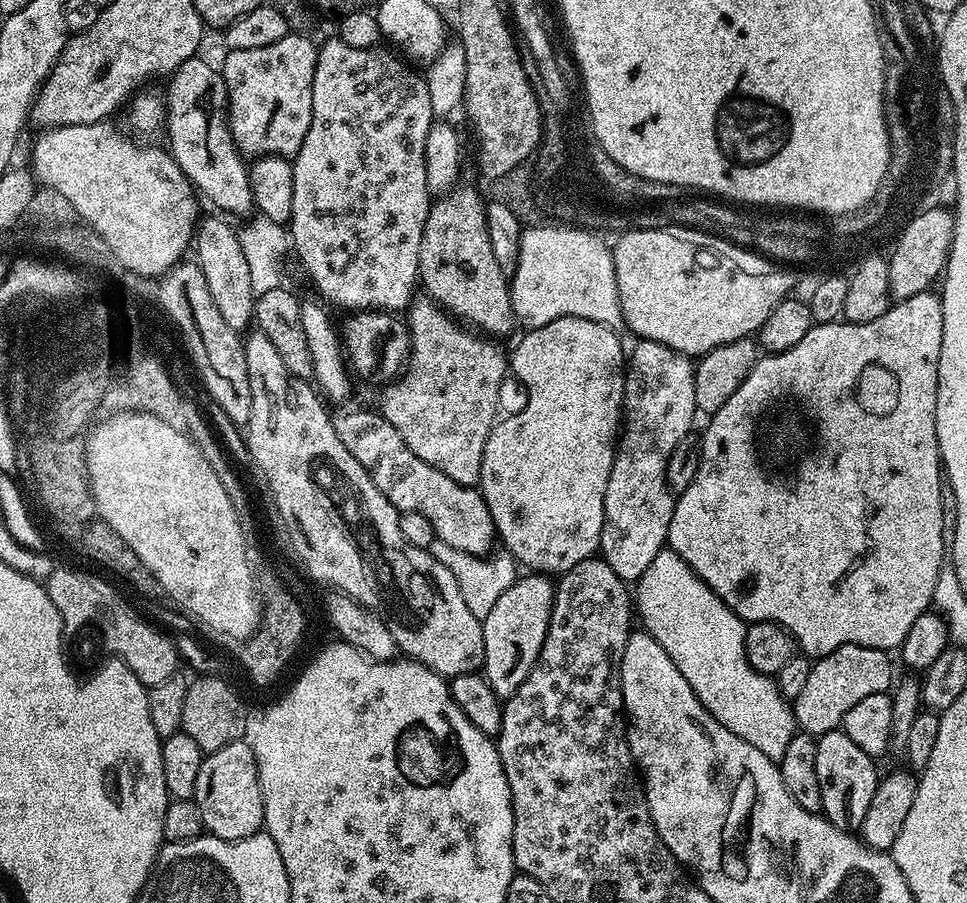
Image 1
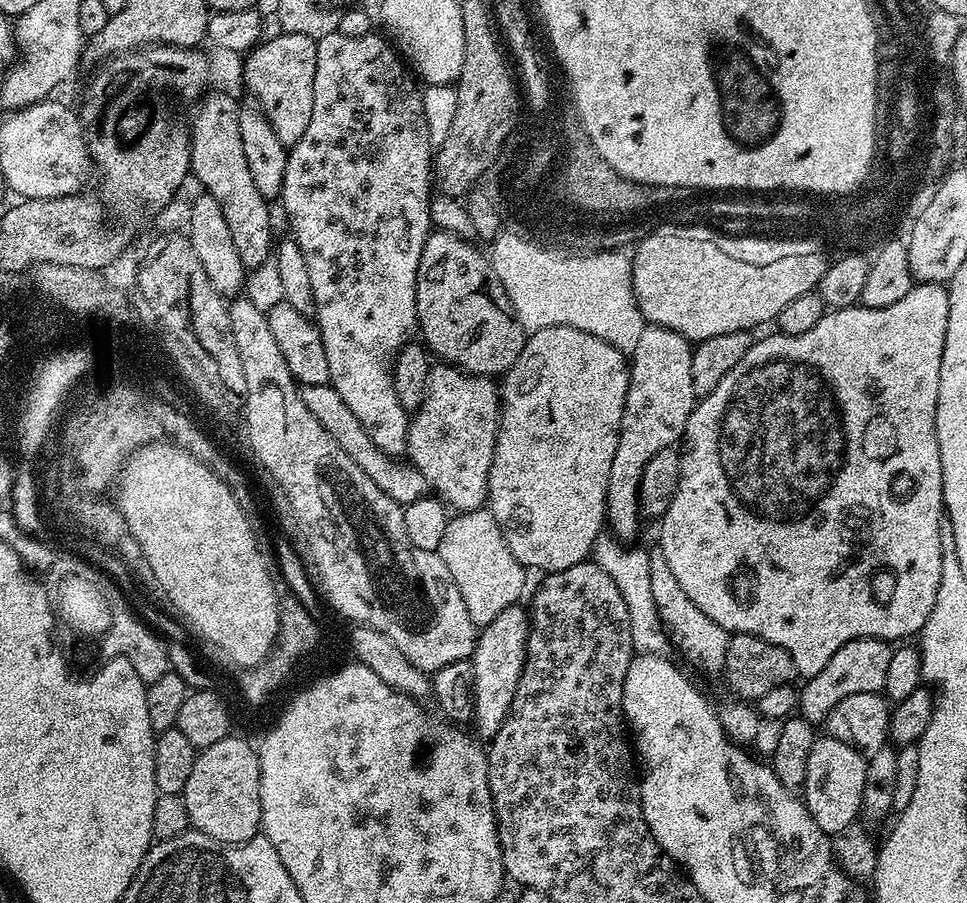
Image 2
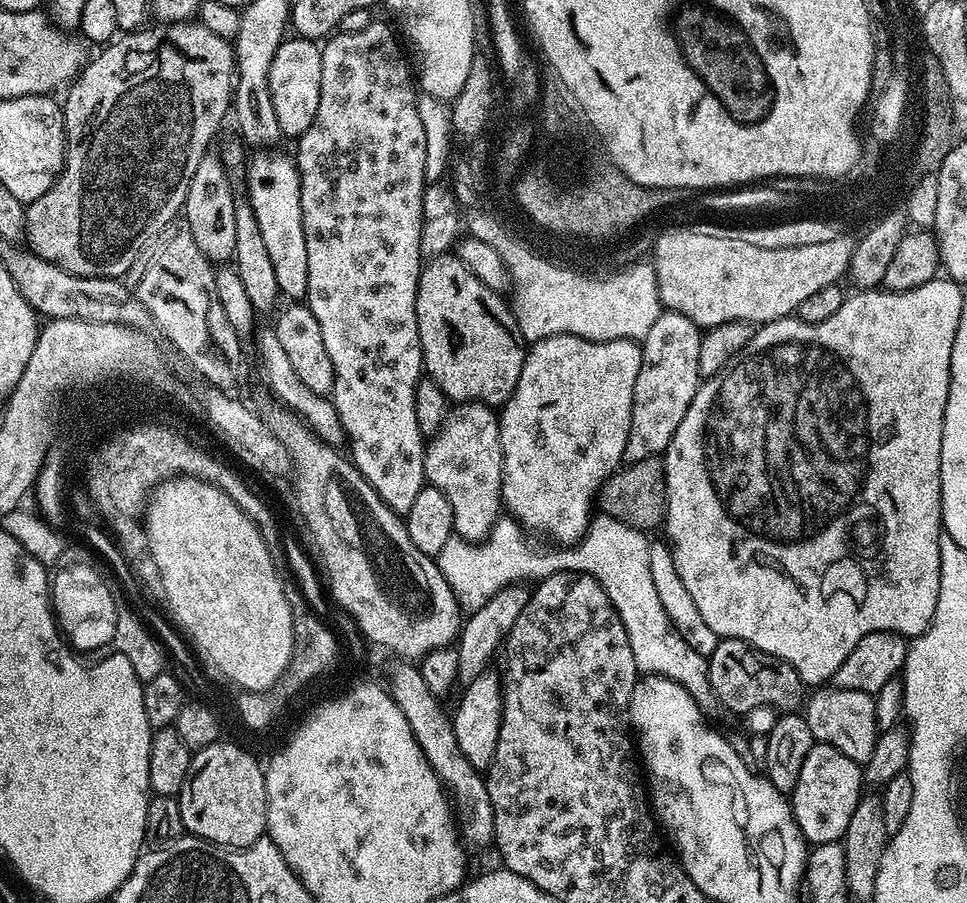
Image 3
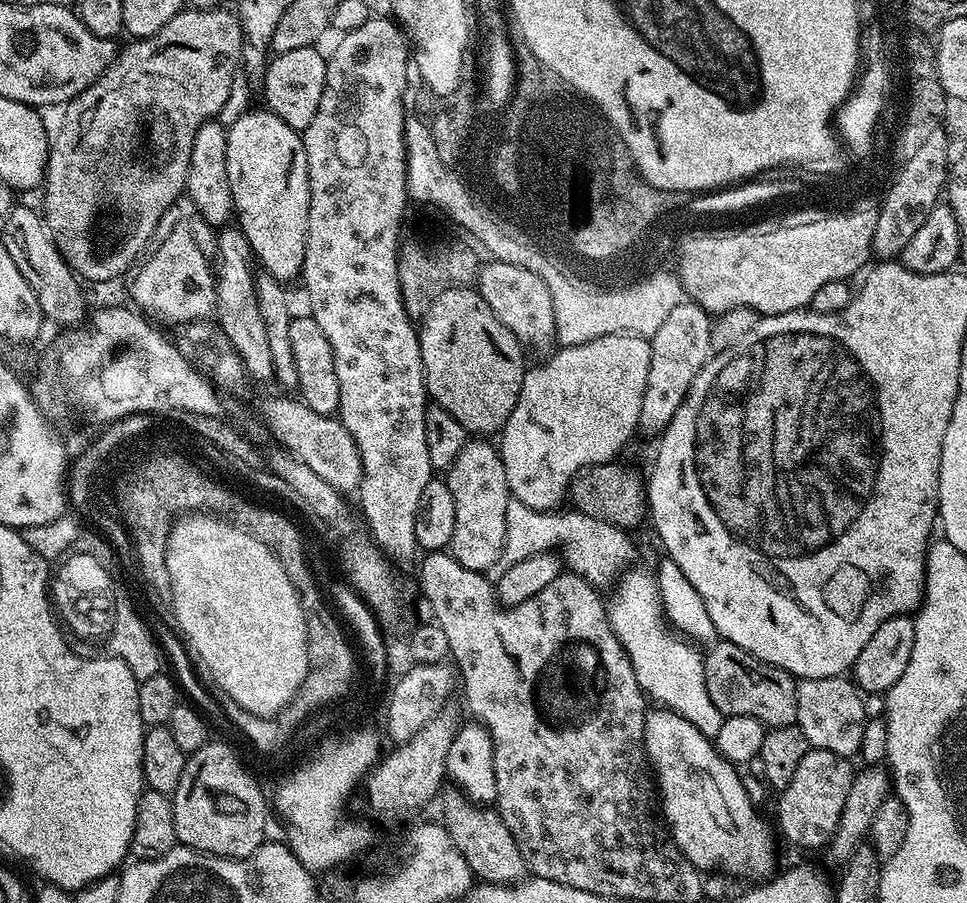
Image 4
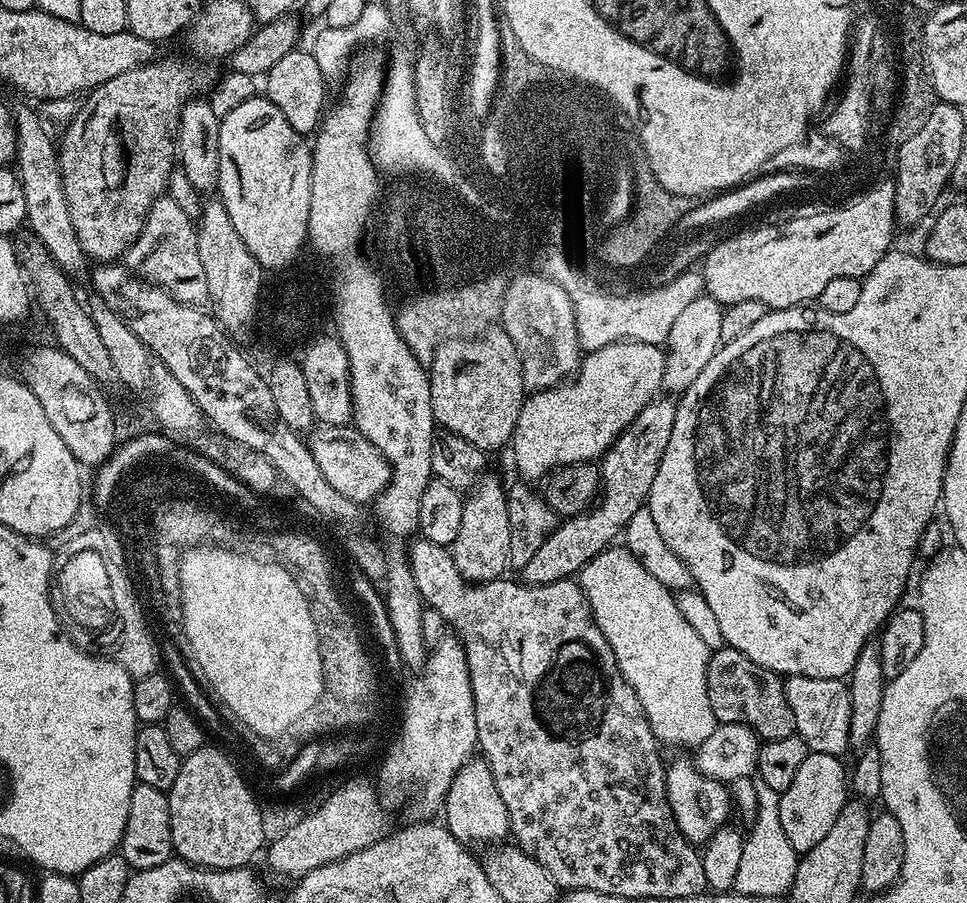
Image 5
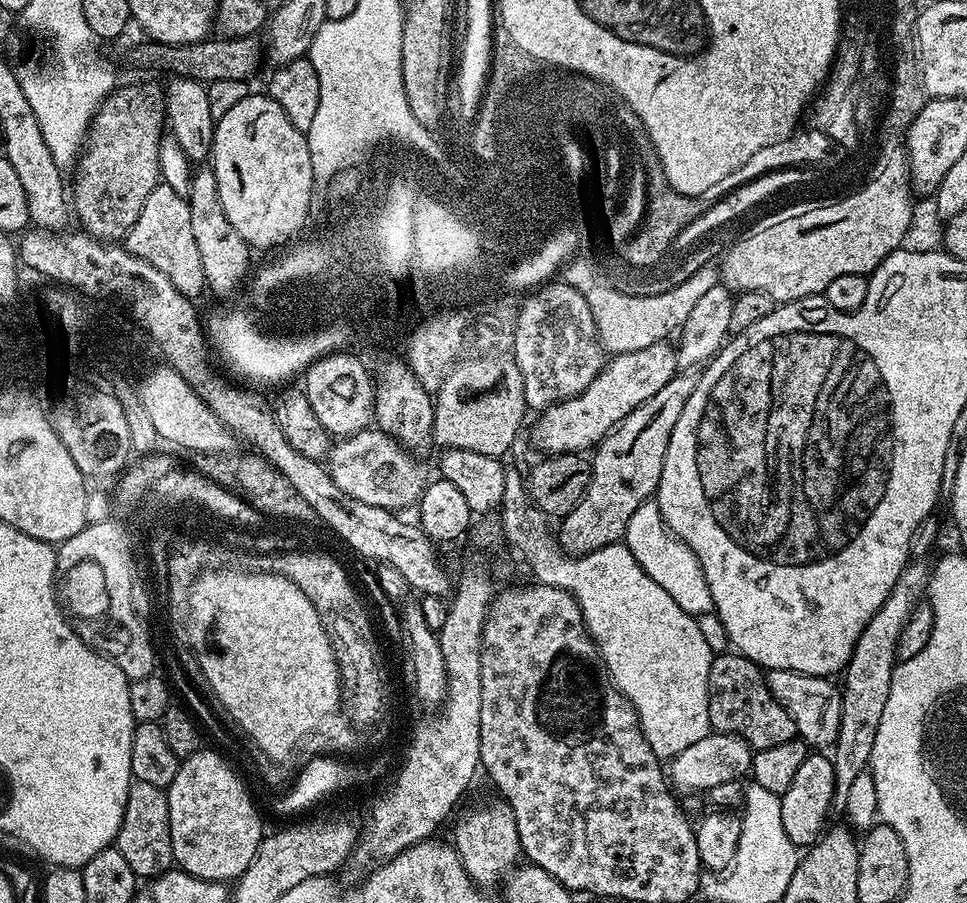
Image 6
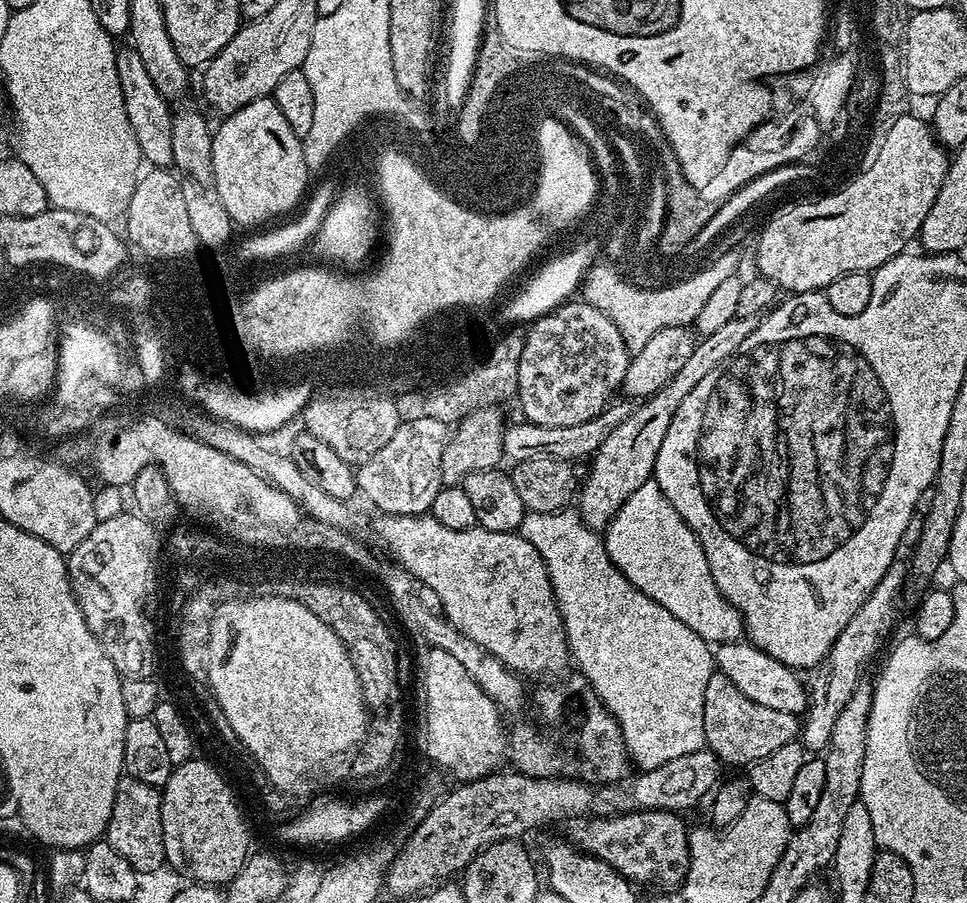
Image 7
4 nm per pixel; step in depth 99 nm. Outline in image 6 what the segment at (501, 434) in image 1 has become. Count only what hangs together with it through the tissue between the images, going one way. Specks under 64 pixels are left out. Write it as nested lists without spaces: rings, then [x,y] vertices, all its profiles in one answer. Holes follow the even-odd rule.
[[[668,342],[646,346],[642,350],[618,352],[603,365],[599,373],[580,395],[561,400],[539,413],[532,428],[532,444],[544,454],[580,454],[596,445],[621,424],[646,398],[658,394],[666,382],[676,375],[676,348]]]

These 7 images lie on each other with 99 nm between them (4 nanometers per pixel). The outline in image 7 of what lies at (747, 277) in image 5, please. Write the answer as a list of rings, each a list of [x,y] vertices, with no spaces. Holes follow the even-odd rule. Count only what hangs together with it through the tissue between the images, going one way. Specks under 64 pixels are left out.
[[[912,115],[899,116],[888,124],[892,132],[888,132],[888,144],[880,145],[882,150],[877,154],[876,168],[872,168],[864,180],[851,184],[848,192],[823,200],[821,205],[794,208],[788,216],[772,216],[768,220],[769,224],[760,232],[760,241],[754,244],[756,255],[760,257],[760,265],[755,269],[759,275],[774,282],[777,289],[784,291],[785,288],[788,294],[819,292],[834,282],[834,278],[842,278],[842,274],[875,272],[919,237],[922,222],[926,222],[926,214],[930,214],[930,206],[934,206],[934,198],[948,173],[950,156],[944,153],[947,152],[945,145],[937,140],[933,129]]]

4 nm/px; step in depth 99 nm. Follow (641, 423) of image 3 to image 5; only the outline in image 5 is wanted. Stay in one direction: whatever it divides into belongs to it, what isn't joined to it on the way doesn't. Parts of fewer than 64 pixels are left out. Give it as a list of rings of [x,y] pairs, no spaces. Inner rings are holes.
[[[702,294],[694,298],[694,302],[683,308],[682,314],[670,326],[670,334],[666,341],[664,353],[664,369],[660,387],[668,394],[682,394],[706,370],[706,362],[714,358],[714,354],[720,348],[720,335],[722,334],[722,314],[724,308],[714,297]],[[668,391],[668,392],[667,392]],[[676,392],[676,393],[672,393]]]

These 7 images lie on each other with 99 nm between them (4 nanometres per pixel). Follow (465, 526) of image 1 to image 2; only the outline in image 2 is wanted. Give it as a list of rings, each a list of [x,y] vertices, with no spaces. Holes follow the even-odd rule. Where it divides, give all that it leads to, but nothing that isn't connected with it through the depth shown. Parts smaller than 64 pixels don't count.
[[[302,384],[299,385],[299,390],[302,402],[306,402],[306,410],[310,410],[310,414],[314,414],[318,422],[322,422],[326,434],[330,434],[330,438],[334,438],[334,442],[338,442],[338,446],[342,446],[342,450],[346,450],[346,454],[350,454],[350,458],[354,458],[354,462],[362,466],[362,470],[371,478],[374,486],[378,486],[378,490],[386,493],[394,503],[401,506],[409,504],[422,498],[429,491],[428,483],[422,478],[419,470],[412,467],[411,463],[390,457],[382,450],[378,450],[378,446],[374,446],[370,434],[366,434],[362,422],[354,418],[350,406],[346,406],[346,402],[338,398],[338,390],[334,390],[328,384],[322,386]]]

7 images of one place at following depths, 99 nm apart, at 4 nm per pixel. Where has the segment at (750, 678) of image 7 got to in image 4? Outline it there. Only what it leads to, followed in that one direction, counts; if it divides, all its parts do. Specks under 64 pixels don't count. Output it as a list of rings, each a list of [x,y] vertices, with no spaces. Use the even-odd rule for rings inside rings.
[[[844,676],[800,680],[796,685],[796,693],[798,694],[796,724],[802,730],[802,734],[806,734],[809,745],[830,750],[845,758],[855,757],[862,746],[862,730],[866,723],[865,697],[855,683]]]

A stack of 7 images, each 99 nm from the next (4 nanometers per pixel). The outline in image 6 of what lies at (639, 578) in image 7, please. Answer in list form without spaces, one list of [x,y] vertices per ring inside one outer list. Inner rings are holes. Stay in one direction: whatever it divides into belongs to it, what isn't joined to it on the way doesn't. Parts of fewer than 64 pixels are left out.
[[[655,499],[646,501],[642,506],[638,506],[638,510],[634,510],[628,528],[624,531],[623,543],[628,545],[630,554],[638,558],[639,565],[646,570],[646,574],[650,575],[658,586],[662,586],[688,613],[699,616],[713,609],[710,590],[706,585],[700,563],[692,551],[682,541],[676,539],[664,525],[664,519]]]

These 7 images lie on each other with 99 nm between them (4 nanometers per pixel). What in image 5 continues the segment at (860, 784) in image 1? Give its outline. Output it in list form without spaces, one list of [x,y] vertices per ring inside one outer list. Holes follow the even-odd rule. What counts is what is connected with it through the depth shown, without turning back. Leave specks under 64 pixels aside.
[[[809,752],[806,762],[802,762],[794,782],[785,792],[780,793],[780,817],[782,831],[790,846],[798,854],[814,850],[826,834],[830,834],[838,814],[842,814],[842,806],[850,799],[850,772],[845,761],[839,756]]]

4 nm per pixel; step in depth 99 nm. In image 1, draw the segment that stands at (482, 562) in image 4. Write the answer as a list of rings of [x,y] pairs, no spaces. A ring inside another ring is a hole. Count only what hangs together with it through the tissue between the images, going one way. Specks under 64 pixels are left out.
[[[424,294],[417,295],[408,305],[406,323],[412,351],[402,375],[383,385],[378,411],[390,426],[394,426],[394,430],[398,430],[398,434],[402,434],[402,442],[406,442],[422,462],[430,462],[430,466],[454,478],[454,482],[479,485],[486,438],[498,419],[496,407],[500,404],[500,387],[504,384],[504,375],[507,377],[510,372],[509,357],[496,345],[499,343],[495,339],[461,326]]]

